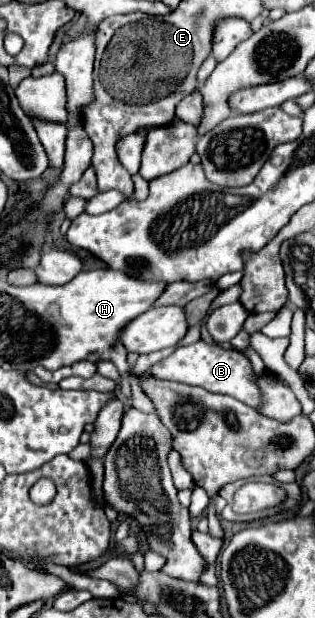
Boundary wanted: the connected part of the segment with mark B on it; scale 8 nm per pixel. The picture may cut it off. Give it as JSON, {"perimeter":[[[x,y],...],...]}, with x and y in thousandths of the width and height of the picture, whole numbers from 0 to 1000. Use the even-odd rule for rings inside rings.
{"perimeter":[[[632,550],[600,560],[562,560],[556,570],[543,576],[530,576],[524,583],[511,583],[505,589],[492,589],[479,595],[479,602],[498,612],[537,612],[556,618],[638,625],[663,634],[740,641],[803,660],[816,660],[829,654],[829,634],[816,631],[816,621],[803,618],[797,586],[771,573],[759,573],[752,566],[721,566],[689,557],[657,557],[657,553]]]}

